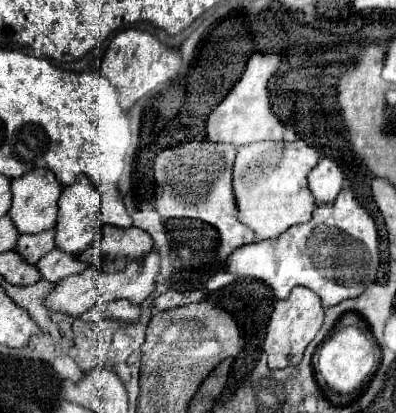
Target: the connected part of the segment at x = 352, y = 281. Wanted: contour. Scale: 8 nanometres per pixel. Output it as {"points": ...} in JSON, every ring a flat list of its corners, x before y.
{"points":[[344,187,334,203,316,207,308,223,290,227,276,239,244,245,226,263,232,273,266,281,278,299,286,299,296,285,302,285,312,289,324,307,334,307,344,299,360,297,368,283,376,281,380,267,378,231,352,189]]}

